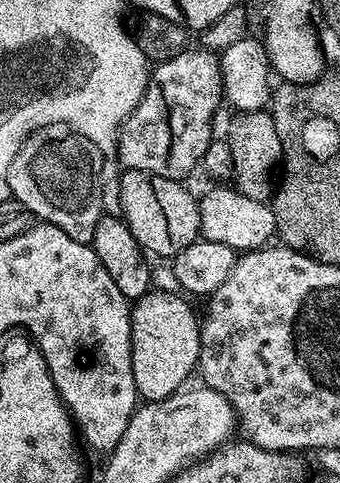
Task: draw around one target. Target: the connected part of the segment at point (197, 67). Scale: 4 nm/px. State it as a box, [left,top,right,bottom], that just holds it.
[153,48,223,174]

